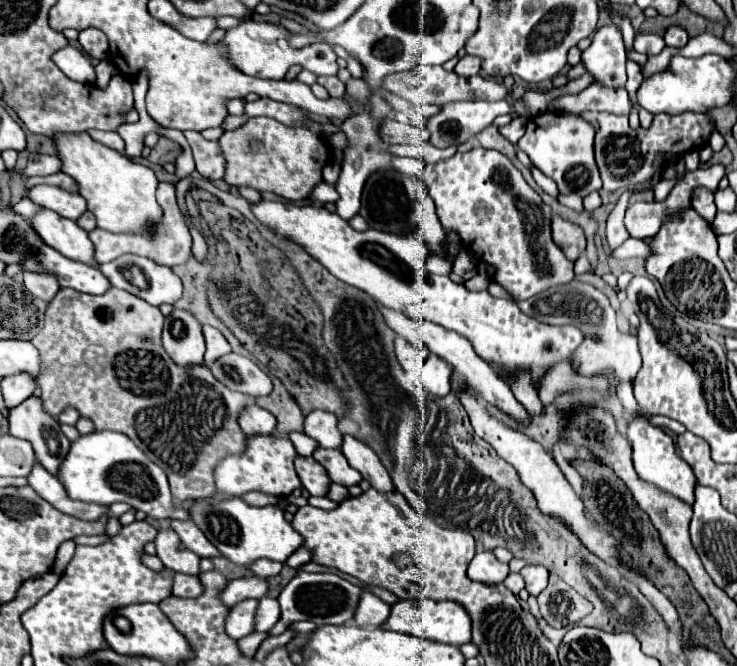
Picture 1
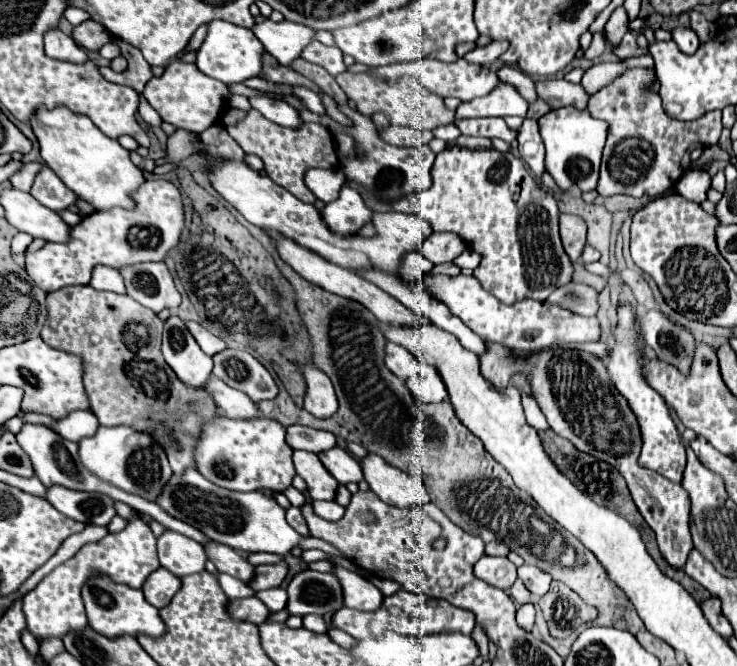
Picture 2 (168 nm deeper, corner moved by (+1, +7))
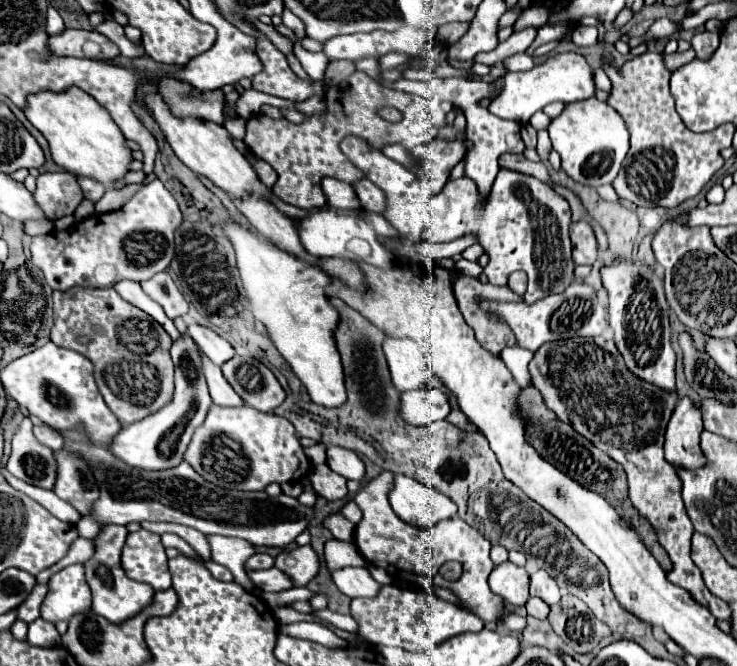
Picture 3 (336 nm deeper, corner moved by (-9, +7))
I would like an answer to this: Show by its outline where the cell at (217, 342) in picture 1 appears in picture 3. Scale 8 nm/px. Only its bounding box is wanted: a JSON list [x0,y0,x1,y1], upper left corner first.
[187,324,235,366]

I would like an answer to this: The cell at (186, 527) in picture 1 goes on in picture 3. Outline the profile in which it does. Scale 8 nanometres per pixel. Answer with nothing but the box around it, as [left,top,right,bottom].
[249,568,293,592]

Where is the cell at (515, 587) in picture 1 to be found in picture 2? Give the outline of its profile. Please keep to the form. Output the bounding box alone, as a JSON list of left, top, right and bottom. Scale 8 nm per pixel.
[509,578,531,604]

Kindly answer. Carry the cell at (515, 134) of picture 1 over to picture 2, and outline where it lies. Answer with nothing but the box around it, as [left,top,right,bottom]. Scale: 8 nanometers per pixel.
[455,118,517,142]

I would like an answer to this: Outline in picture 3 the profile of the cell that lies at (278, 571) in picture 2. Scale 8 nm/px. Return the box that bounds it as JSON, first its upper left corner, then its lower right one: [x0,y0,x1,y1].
[275,546,319,586]

